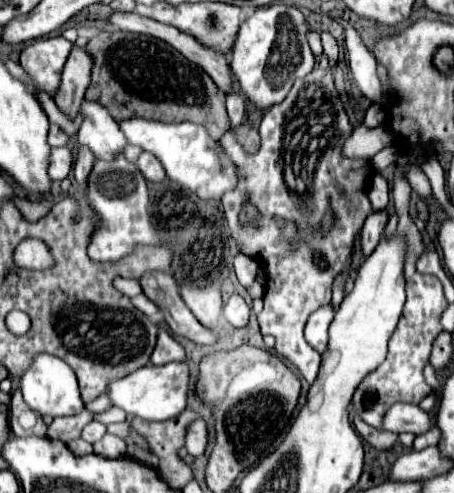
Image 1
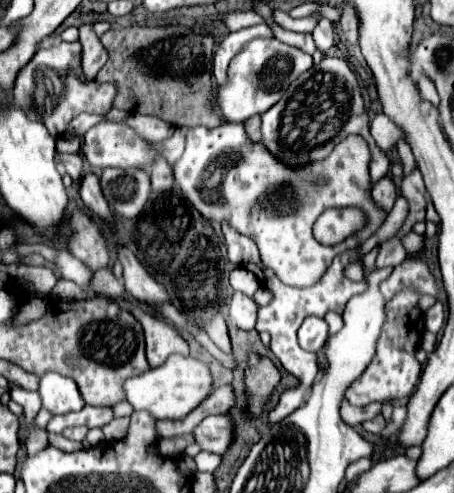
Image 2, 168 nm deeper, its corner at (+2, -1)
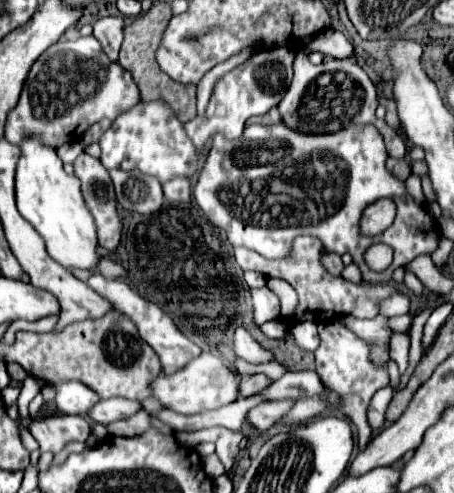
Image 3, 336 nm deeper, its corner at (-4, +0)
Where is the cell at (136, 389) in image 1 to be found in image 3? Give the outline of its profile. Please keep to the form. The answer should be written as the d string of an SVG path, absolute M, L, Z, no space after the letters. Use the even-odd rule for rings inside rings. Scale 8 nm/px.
M204 352L198 358L194 358L192 362L188 362L174 376L160 374L152 382L152 392L166 408L176 410L180 414L200 414L206 410L216 410L216 408L232 404L240 398L236 372L228 364L224 364L218 356L208 354L208 352Z

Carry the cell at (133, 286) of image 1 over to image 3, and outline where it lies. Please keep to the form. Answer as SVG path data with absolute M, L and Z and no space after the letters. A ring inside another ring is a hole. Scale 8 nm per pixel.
M88 154L78 156L78 160L74 162L74 172L82 184L84 202L96 220L98 242L102 248L114 252L120 242L122 220L118 216L110 174L98 158L92 158Z

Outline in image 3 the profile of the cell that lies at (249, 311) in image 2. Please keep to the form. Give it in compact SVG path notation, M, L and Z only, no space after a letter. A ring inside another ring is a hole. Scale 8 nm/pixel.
M270 288L252 290L252 300L254 300L254 320L258 326L268 320L280 318L280 300Z

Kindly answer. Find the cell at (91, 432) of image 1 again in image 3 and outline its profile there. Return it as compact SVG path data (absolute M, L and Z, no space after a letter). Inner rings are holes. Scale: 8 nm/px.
M52 414L30 422L30 432L40 444L42 452L58 454L68 442L86 442L90 424L82 416Z

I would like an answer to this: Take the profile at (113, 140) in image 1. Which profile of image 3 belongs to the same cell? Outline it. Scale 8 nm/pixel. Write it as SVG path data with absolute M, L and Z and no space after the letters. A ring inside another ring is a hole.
M162 98L152 102L138 102L130 110L122 112L100 138L100 148L100 160L108 170L140 168L140 172L156 176L160 182L168 182L176 176L192 178L198 170L198 156L194 152L196 148L190 142L184 124L178 120L174 110L162 102Z

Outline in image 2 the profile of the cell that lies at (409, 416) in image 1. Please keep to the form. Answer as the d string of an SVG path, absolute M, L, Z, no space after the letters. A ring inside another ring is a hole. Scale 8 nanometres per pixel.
M348 401L342 403L342 419L348 423L348 425L360 425L364 421L370 421L374 419L376 415L382 413L382 403L370 403L366 407L352 407Z

